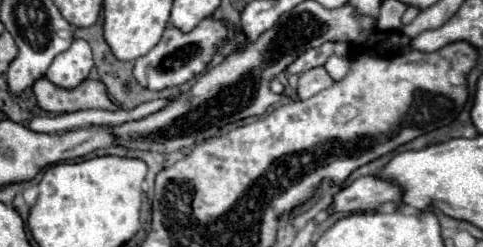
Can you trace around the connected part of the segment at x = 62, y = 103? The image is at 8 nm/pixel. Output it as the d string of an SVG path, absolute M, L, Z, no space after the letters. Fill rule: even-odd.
M41 78L33 84L37 102L47 112L75 112L75 110L87 110L87 108L107 108L115 110L107 98L107 90L101 82L85 80L73 90L65 90L59 86L53 86L49 80Z

